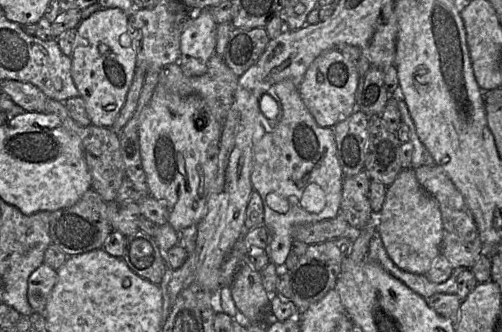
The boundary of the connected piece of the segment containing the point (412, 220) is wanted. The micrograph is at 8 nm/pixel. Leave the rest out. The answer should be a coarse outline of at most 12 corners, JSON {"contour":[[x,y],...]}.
{"contour":[[412,167],[387,187],[376,228],[403,270],[441,255],[439,204]]}

